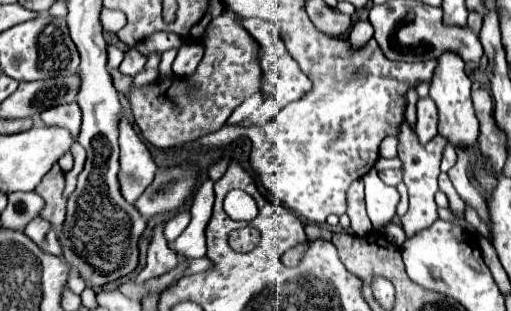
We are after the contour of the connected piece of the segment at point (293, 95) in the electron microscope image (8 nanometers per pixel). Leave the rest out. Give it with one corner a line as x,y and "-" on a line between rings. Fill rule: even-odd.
239,19
241,27
261,45
263,49
263,57
261,57
261,69
263,69
263,83
261,83
261,95
263,95
263,103
261,107
255,111
253,115
253,125
265,125
269,119
273,119
287,103
301,99
309,89
311,89
311,81
305,77
305,73
299,69
297,61
293,61
283,45
283,39
279,35
279,31
269,25
267,21
261,19

